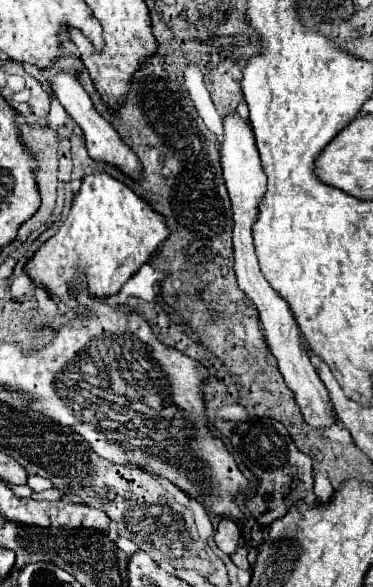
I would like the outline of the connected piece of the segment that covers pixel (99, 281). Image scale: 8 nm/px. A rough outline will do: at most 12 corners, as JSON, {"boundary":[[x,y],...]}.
{"boundary":[[111,174],[83,178],[25,272],[75,310],[79,268],[113,296],[167,236]]}

